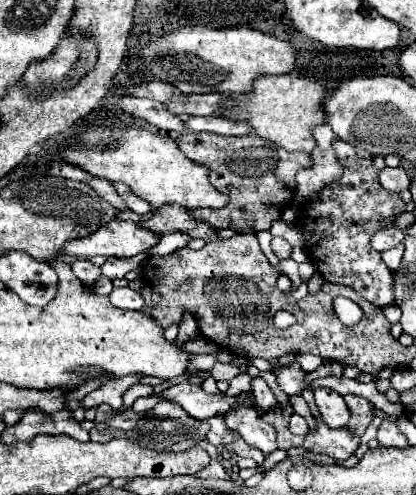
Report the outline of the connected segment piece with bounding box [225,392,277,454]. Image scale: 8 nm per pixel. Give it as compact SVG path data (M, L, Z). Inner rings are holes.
M241 392L237 396L237 400L241 400L241 404L237 408L233 408L233 412L225 414L227 428L237 432L247 444L263 450L263 454L275 450L277 448L275 428L271 424L267 424L265 420L261 420L259 410L255 410L247 402L247 400L253 400L253 394L251 392Z

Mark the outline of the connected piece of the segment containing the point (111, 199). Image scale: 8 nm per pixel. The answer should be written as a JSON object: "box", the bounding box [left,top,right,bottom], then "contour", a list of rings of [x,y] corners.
{"box":[87,178,125,208],"contour":[[[91,178],[87,184],[89,184],[93,190],[97,190],[97,194],[99,194],[101,198],[105,198],[109,204],[113,204],[115,208],[125,208],[125,202],[119,198],[119,194],[115,192],[115,188],[113,188],[111,182],[101,180],[101,178]]]}

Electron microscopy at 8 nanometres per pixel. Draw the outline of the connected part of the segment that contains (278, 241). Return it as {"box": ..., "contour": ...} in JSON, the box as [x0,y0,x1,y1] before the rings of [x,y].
{"box":[271,238,291,258],"contour":[[[273,238],[271,248],[277,254],[277,258],[289,258],[289,254],[291,254],[291,244],[283,238]]]}

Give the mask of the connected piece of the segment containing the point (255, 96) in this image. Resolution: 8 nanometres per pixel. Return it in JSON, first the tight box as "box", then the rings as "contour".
{"box":[221,76,327,152],"contour":[[[259,76],[253,82],[253,92],[245,96],[229,96],[221,102],[221,118],[231,118],[235,122],[247,122],[251,126],[251,134],[271,140],[283,150],[295,152],[311,152],[315,148],[315,140],[309,132],[313,124],[325,122],[325,114],[321,110],[321,100],[327,96],[327,90],[311,82],[307,78],[295,76]]]}

